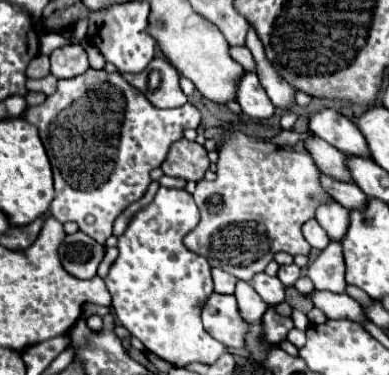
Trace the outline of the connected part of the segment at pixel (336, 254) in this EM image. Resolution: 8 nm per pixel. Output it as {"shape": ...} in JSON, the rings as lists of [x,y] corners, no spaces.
{"shape":[[[329,242],[329,246],[319,254],[319,258],[307,268],[307,278],[313,282],[315,290],[345,292],[345,260],[341,242]]]}

